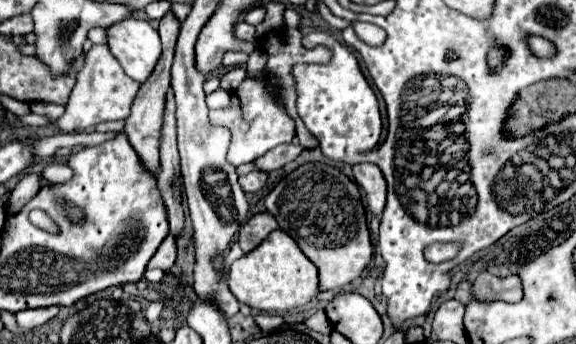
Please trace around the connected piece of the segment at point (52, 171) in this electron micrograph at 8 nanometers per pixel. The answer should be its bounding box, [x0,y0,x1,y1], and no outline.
[42,164,73,183]

